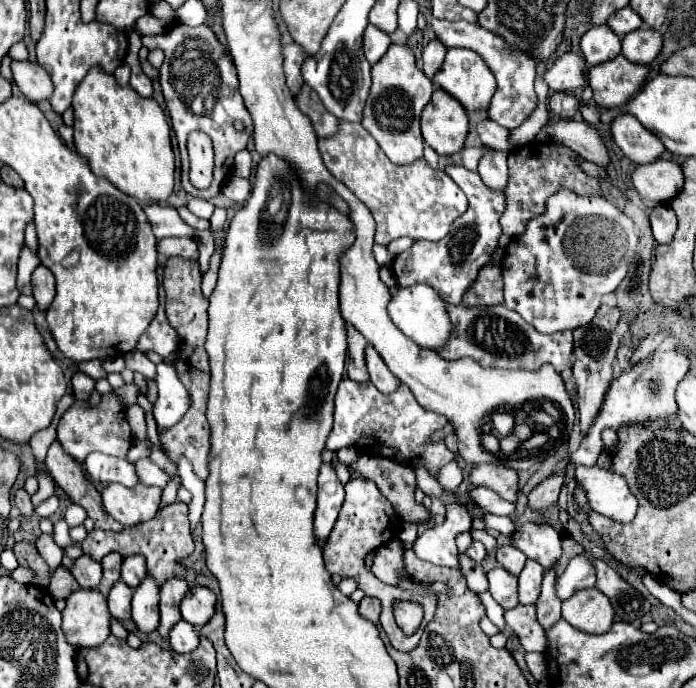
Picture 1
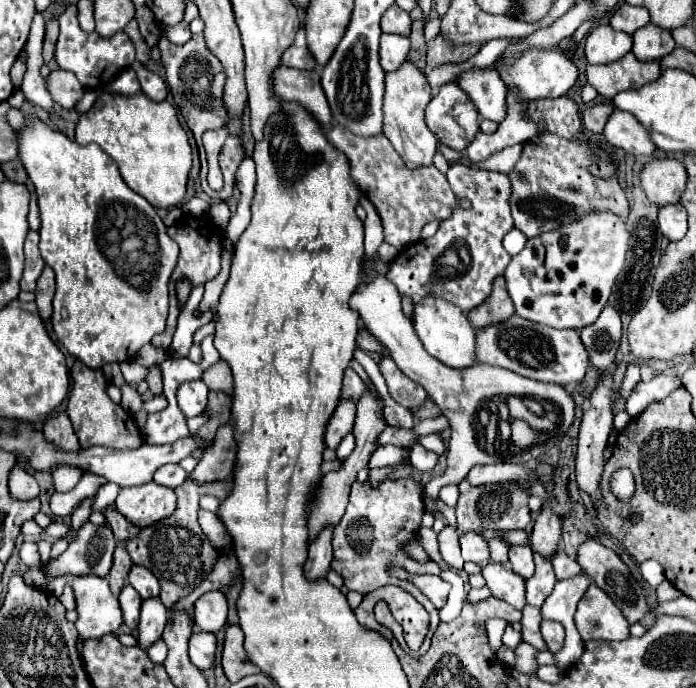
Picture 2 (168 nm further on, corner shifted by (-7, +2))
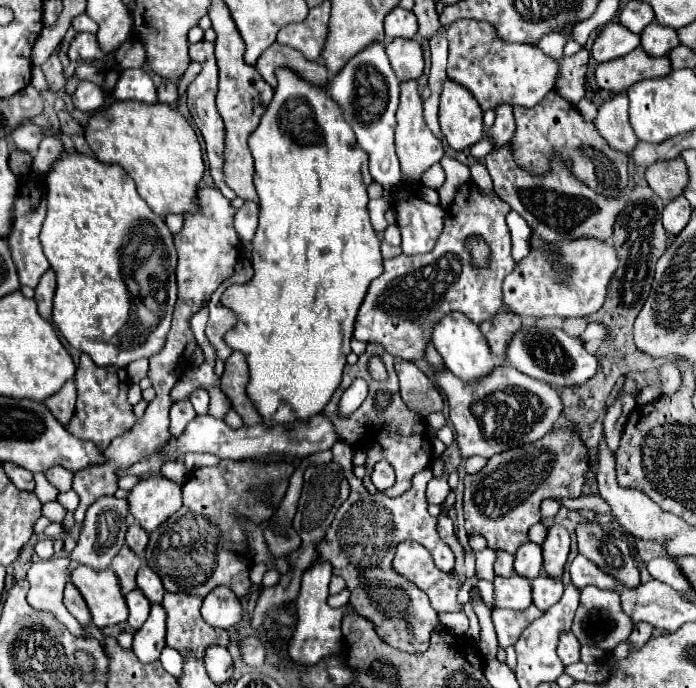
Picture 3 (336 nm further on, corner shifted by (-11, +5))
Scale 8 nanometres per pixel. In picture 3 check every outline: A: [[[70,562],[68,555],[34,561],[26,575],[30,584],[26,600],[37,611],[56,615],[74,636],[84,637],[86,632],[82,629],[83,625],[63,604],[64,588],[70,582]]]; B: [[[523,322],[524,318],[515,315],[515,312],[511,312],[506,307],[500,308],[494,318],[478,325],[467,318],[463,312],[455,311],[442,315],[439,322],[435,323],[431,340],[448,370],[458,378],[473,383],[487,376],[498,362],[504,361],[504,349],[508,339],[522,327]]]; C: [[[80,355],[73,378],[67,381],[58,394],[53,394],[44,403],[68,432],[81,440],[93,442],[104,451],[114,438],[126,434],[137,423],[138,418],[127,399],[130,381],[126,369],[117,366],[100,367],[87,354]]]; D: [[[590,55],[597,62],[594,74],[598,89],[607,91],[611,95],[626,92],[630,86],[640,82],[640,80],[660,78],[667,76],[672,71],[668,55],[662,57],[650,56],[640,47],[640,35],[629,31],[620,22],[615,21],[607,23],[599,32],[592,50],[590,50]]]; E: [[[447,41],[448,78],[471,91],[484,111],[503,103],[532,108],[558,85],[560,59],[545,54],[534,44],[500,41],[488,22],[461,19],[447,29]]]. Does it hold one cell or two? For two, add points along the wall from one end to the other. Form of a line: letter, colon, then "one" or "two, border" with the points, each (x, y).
A: one
B: two, border (478, 325), (490, 352), (497, 362)
C: two, border (72, 378), (76, 390), (75, 407), (71, 420), (66, 427)
D: two, border (639, 47), (637, 46), (629, 53), (614, 59), (597, 63)
E: one

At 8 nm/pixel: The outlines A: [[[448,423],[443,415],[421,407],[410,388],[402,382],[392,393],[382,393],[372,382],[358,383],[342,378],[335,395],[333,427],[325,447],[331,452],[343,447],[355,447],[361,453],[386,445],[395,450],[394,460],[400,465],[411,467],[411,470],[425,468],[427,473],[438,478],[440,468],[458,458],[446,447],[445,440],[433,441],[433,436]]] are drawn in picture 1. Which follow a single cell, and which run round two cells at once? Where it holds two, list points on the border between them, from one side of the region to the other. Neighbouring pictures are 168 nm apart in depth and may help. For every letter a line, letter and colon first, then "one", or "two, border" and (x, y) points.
A: one

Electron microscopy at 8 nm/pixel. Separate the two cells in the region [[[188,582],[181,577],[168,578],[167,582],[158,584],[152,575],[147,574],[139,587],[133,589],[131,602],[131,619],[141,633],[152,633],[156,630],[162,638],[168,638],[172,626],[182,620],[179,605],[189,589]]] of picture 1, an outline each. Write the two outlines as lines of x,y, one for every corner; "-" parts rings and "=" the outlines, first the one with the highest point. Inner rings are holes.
147,574
139,587
133,589
131,619
141,633
152,633
159,627
160,587
152,575
=
181,577
168,578
161,584
159,614
160,622
157,631
162,638
168,638
172,626
182,620
179,605
189,589
188,582

